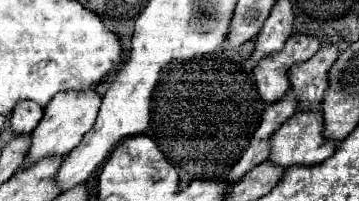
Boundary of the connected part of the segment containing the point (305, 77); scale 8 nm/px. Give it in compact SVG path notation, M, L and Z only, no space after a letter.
M322 45L310 59L296 63L290 69L292 91L300 99L300 109L314 111L322 107L324 91L328 89L328 73L340 55L338 45Z

